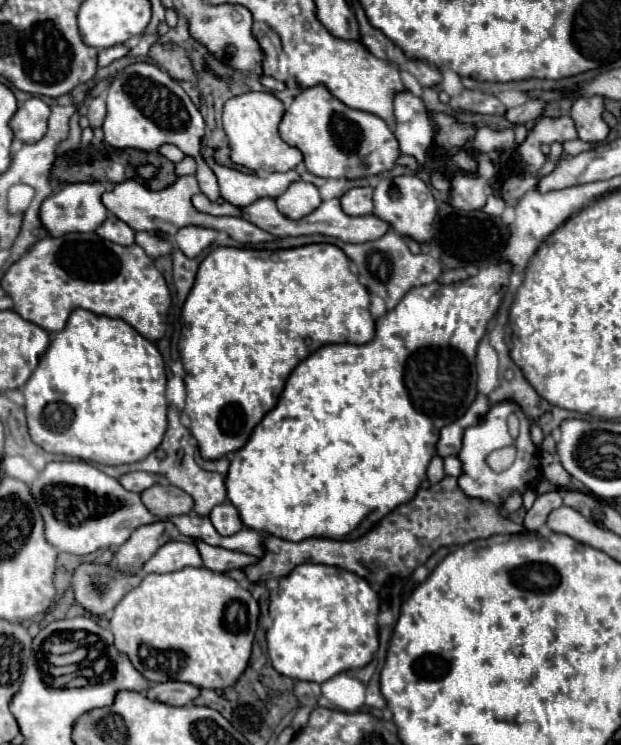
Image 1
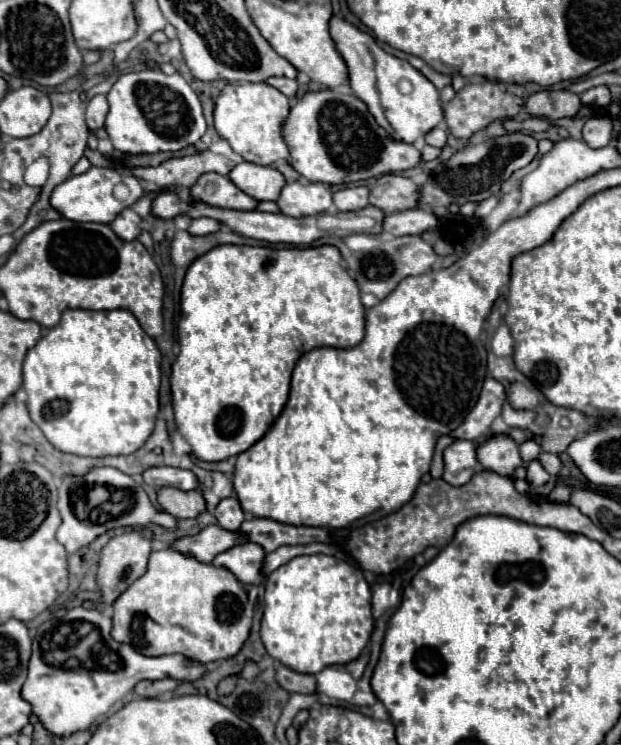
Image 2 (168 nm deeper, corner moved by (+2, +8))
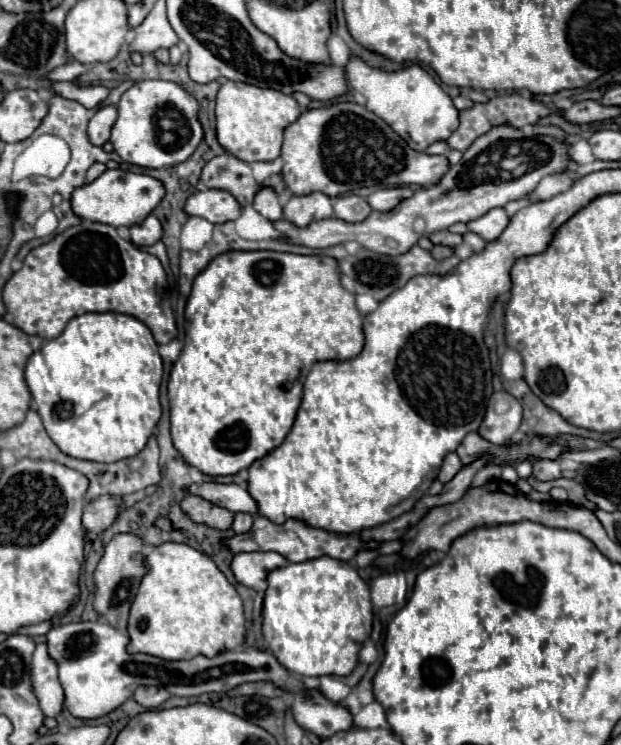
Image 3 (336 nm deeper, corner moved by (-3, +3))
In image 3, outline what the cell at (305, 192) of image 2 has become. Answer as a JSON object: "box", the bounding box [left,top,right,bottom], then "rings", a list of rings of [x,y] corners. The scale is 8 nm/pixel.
{"box":[284,192,334,226],"rings":[[[322,192],[292,196],[284,206],[284,218],[294,226],[308,226],[314,220],[324,220],[332,216],[334,216],[332,200]]]}

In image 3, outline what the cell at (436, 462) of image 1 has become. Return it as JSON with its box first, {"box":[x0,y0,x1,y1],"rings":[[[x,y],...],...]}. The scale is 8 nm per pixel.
{"box":[438,452,462,484],"rings":[[[456,452],[446,454],[446,458],[444,458],[444,462],[442,462],[442,468],[440,468],[440,474],[438,474],[438,480],[440,480],[442,484],[448,482],[450,478],[454,478],[454,474],[456,474],[460,468],[462,468],[462,462],[460,462],[458,454],[456,454]]]}

